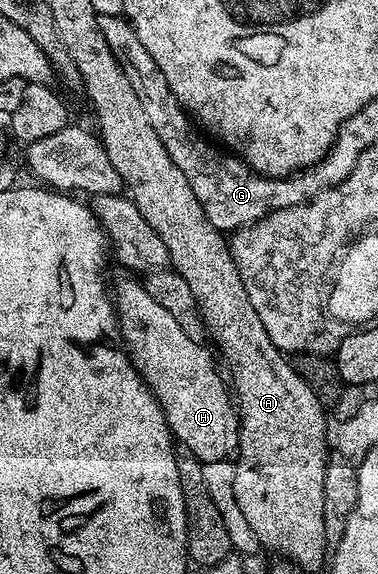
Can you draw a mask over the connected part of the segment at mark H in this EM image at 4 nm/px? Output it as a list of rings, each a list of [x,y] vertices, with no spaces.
[[[120,275],[124,276],[117,278],[116,288],[114,284],[116,322],[120,329],[120,340],[128,353],[128,357],[132,359],[132,365],[135,366],[149,390],[153,392],[156,400],[162,406],[164,417],[173,437],[179,443],[185,444],[203,463],[229,459],[237,451],[238,440],[233,429],[232,432],[228,429],[231,424],[232,427],[234,424],[233,417],[232,420],[228,417],[231,412],[233,415],[234,408],[230,403],[230,388],[225,377],[222,372],[222,377],[220,377],[220,372],[216,369],[211,354],[206,350],[207,347],[204,344],[194,342],[194,338],[190,338],[186,334],[186,330],[182,330],[182,326],[178,326],[177,320],[170,315],[170,310],[158,306],[158,302],[154,302],[154,298],[150,298],[147,287],[141,281],[139,284],[136,281],[139,279],[135,275]]]

